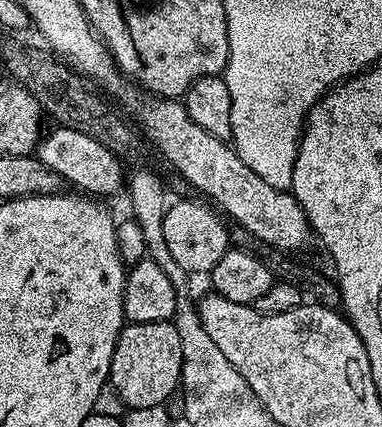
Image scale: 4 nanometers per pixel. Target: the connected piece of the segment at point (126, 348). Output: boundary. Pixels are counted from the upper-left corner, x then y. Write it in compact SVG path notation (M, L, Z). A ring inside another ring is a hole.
M162 320L161 322L141 322L140 324L128 323L121 330L117 338L117 346L113 350L111 363L110 387L115 387L115 392L127 403L128 409L144 408L145 406L166 405L171 396L176 395L181 384L181 334L177 334L174 323Z

